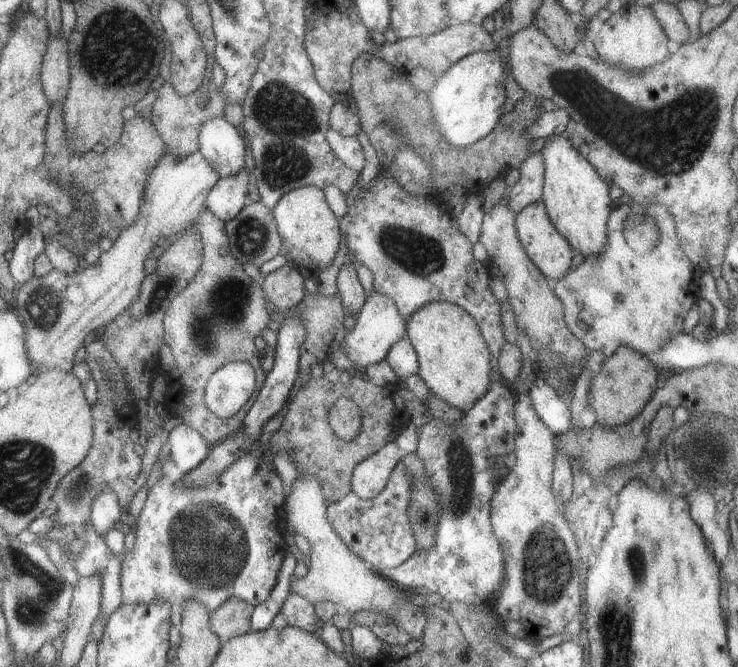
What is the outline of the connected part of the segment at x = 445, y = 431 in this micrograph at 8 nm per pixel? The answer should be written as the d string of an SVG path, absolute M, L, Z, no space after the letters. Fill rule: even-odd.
M495 380L481 400L477 400L455 424L433 417L418 429L414 451L425 470L427 480L437 494L439 522L435 546L416 550L405 562L381 572L383 578L399 588L408 587L426 593L436 592L444 605L459 601L469 606L493 606L493 592L503 582L503 554L490 525L489 502L497 483L489 464L515 448L516 392L510 384Z

